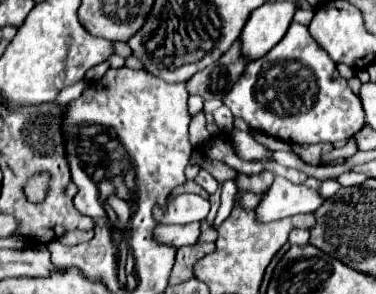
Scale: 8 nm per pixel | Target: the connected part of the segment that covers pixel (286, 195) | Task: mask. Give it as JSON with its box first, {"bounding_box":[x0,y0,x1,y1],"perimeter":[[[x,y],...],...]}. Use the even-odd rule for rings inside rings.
{"bounding_box":[256,176,324,222],"perimeter":[[[274,176],[268,194],[256,208],[256,214],[262,222],[272,222],[294,214],[316,212],[322,206],[322,202],[324,198],[318,190],[312,190],[304,184],[292,184],[282,176]]]}

